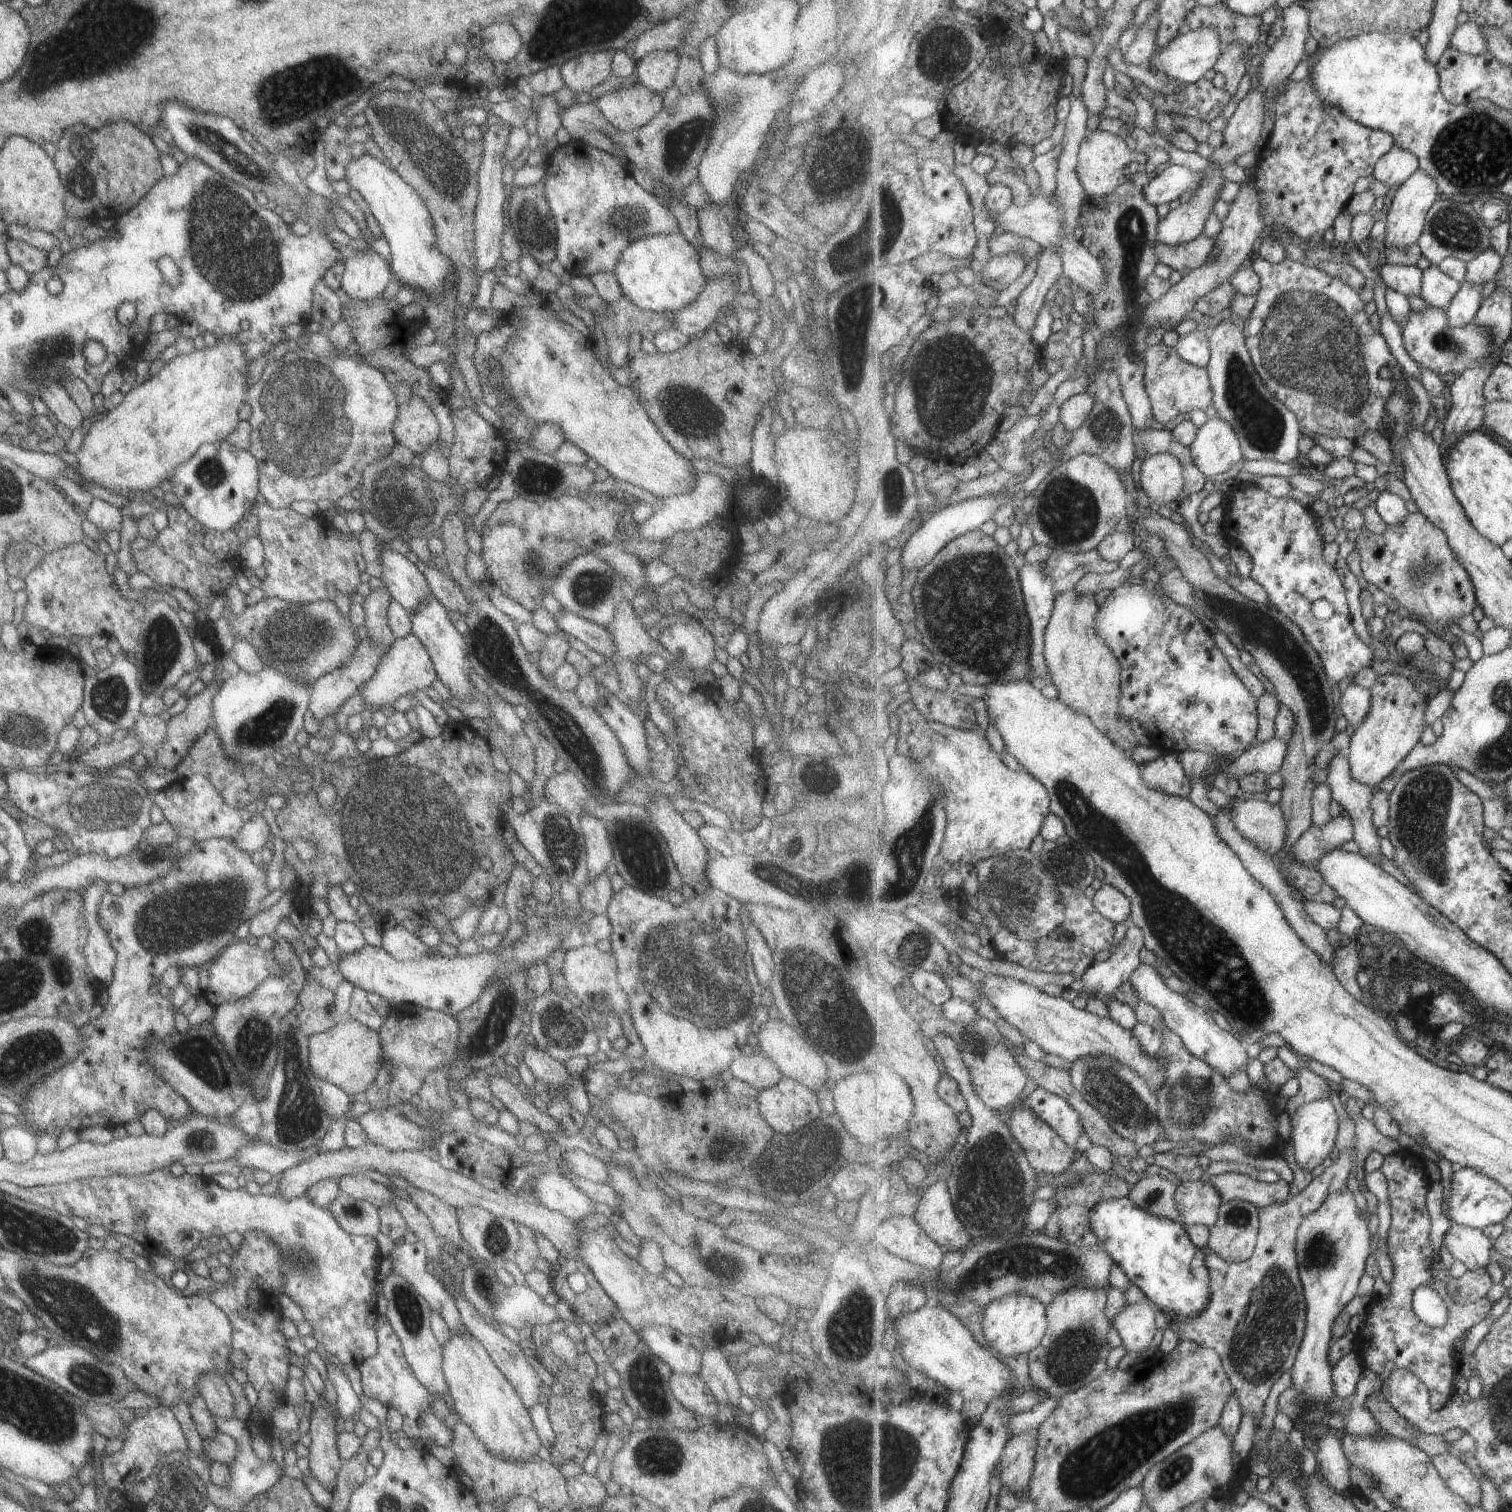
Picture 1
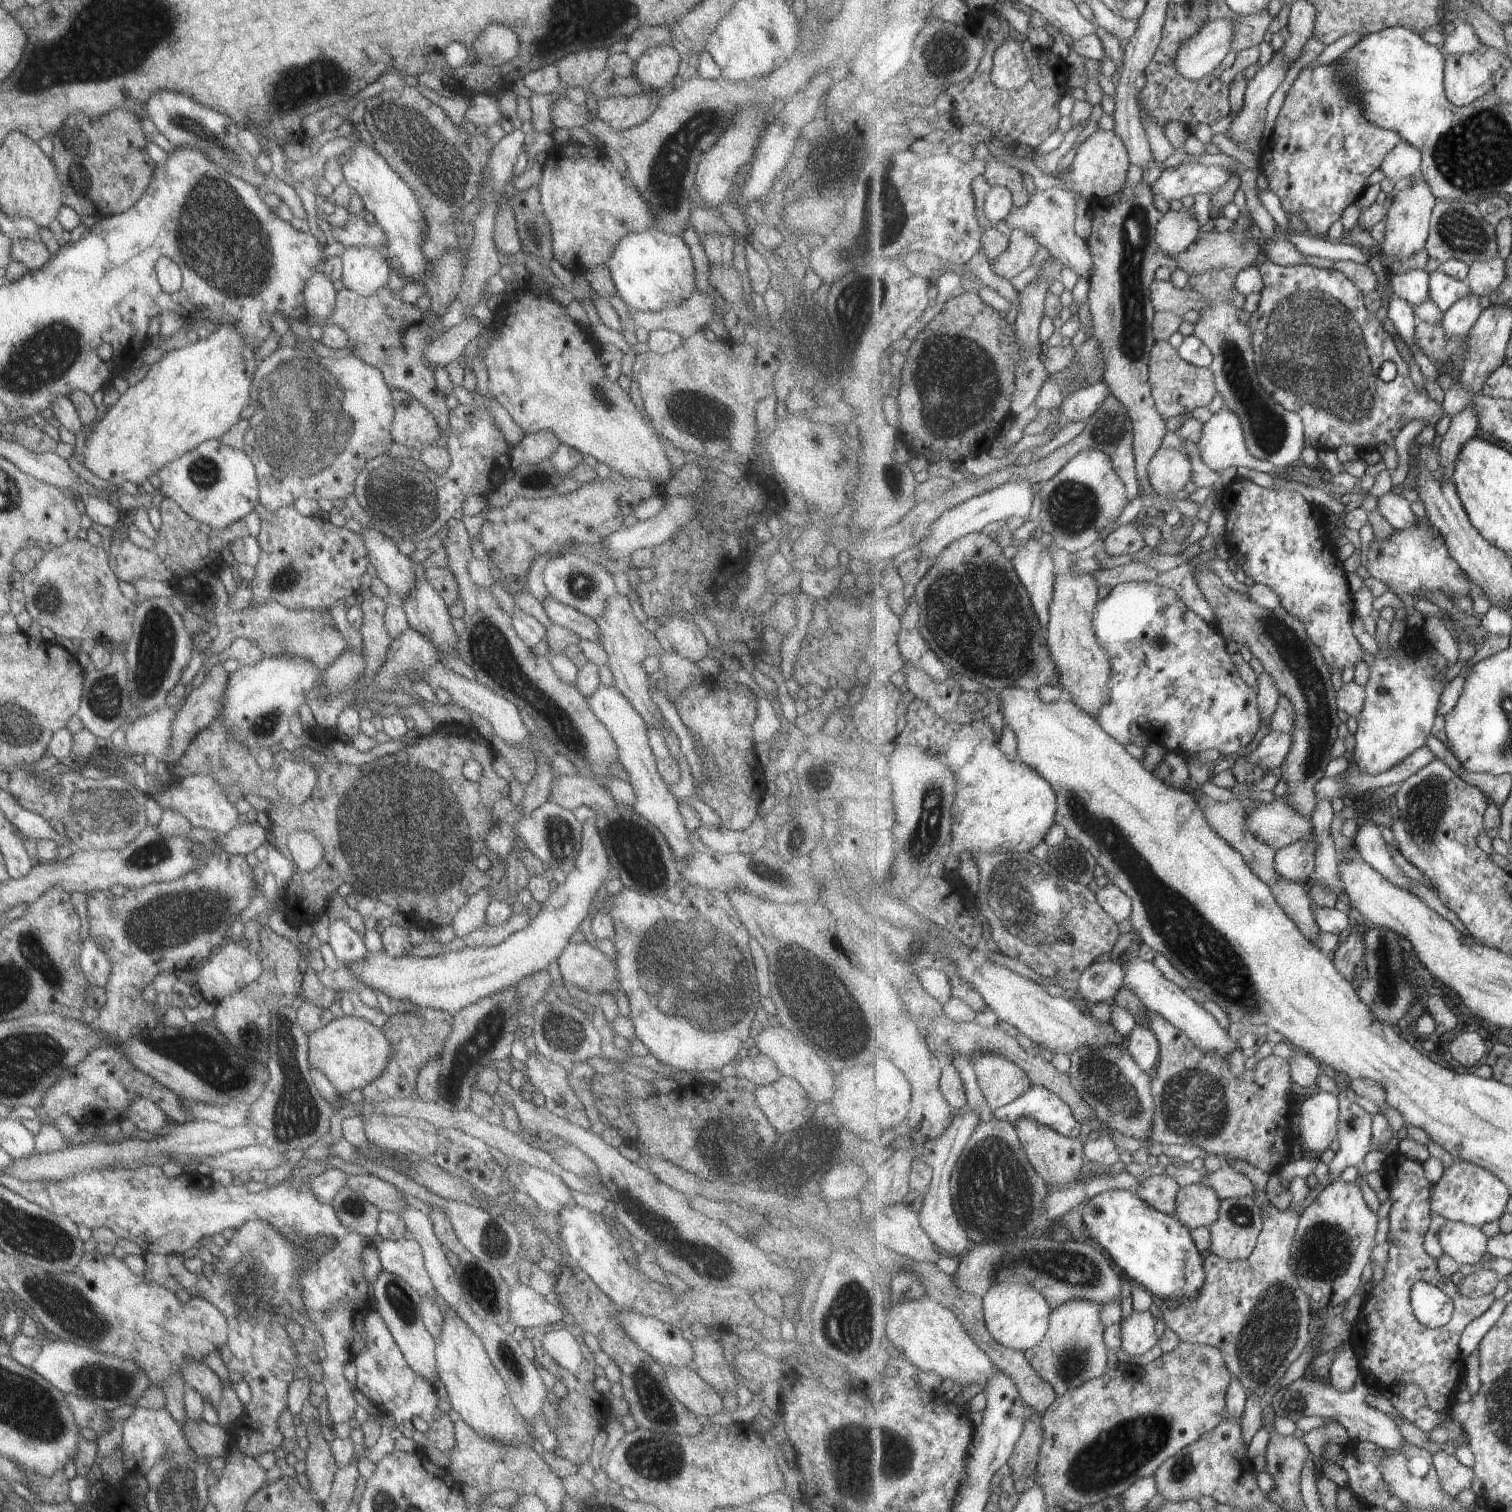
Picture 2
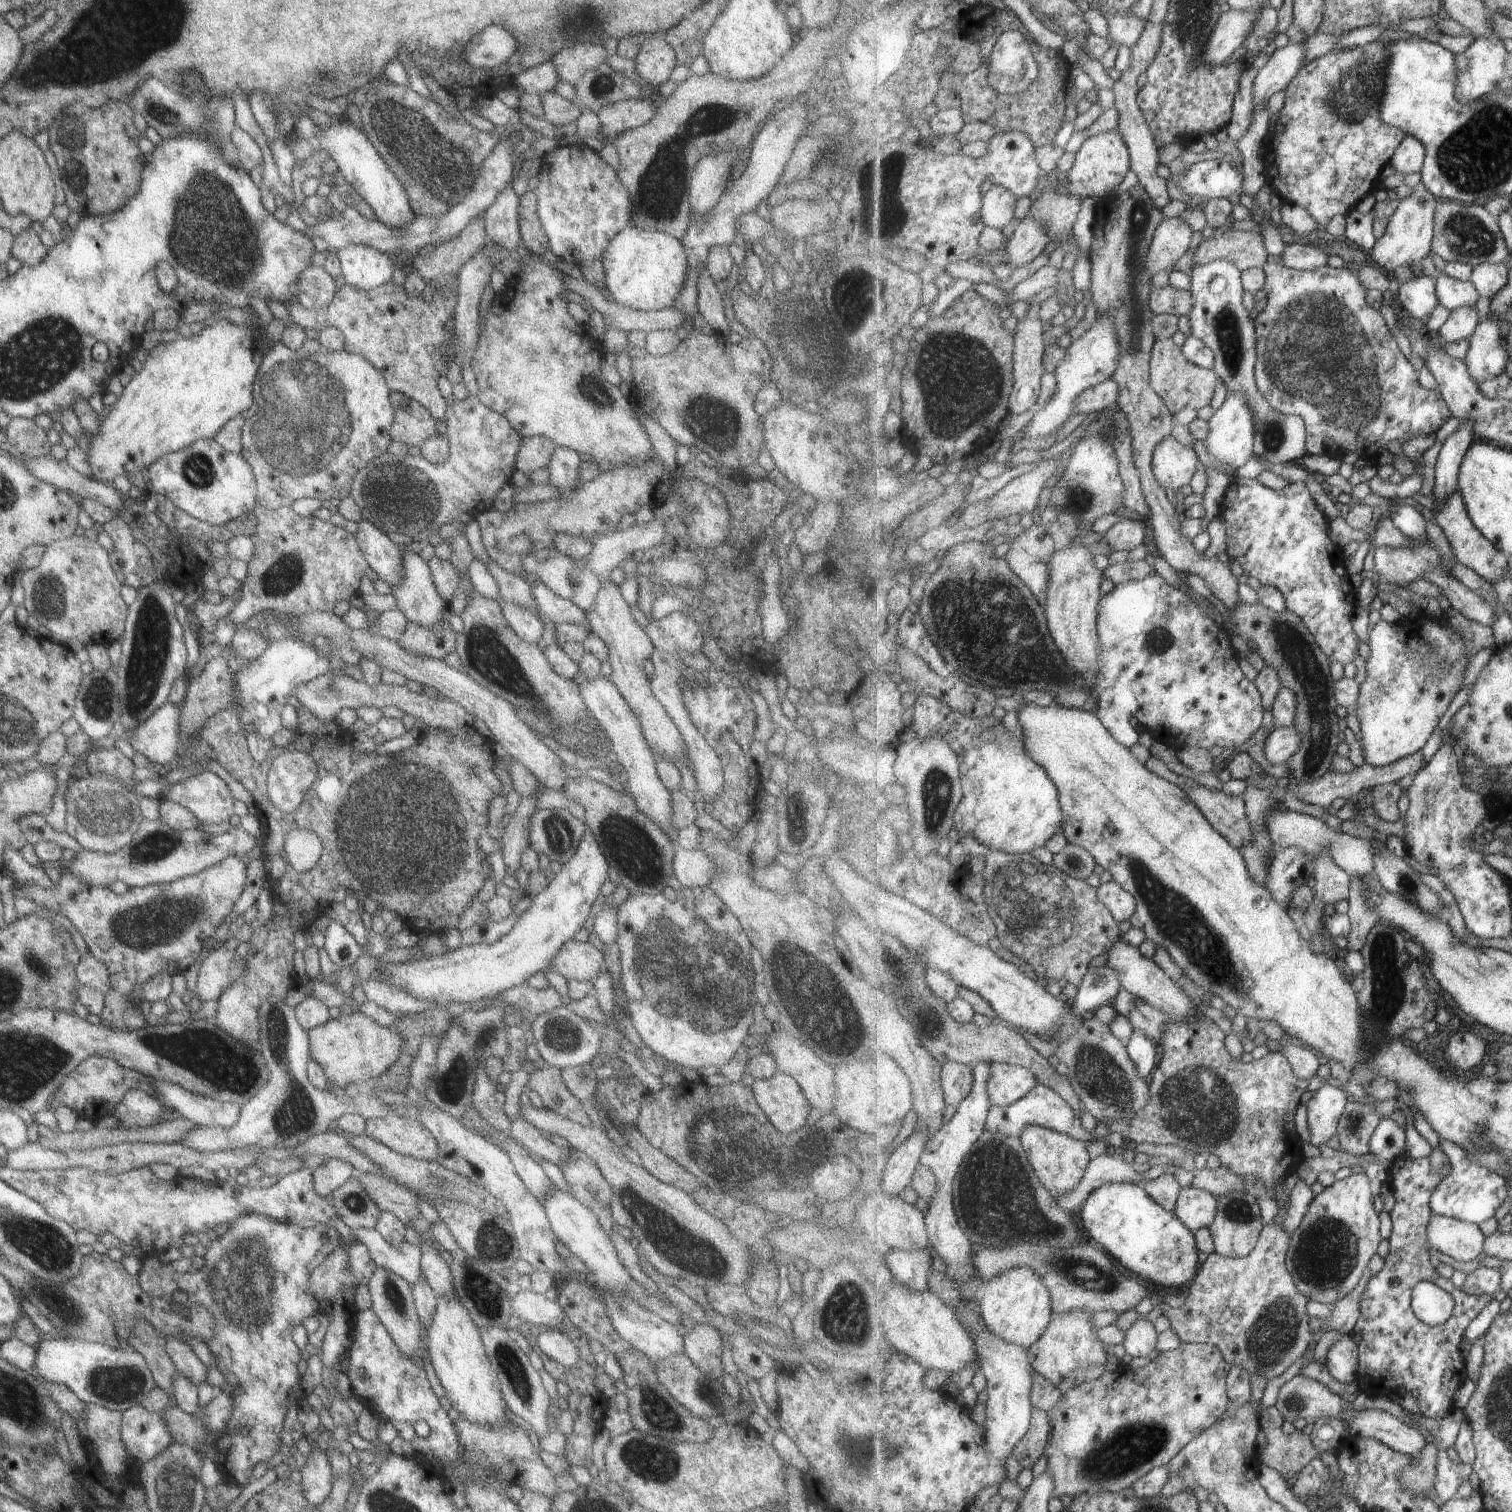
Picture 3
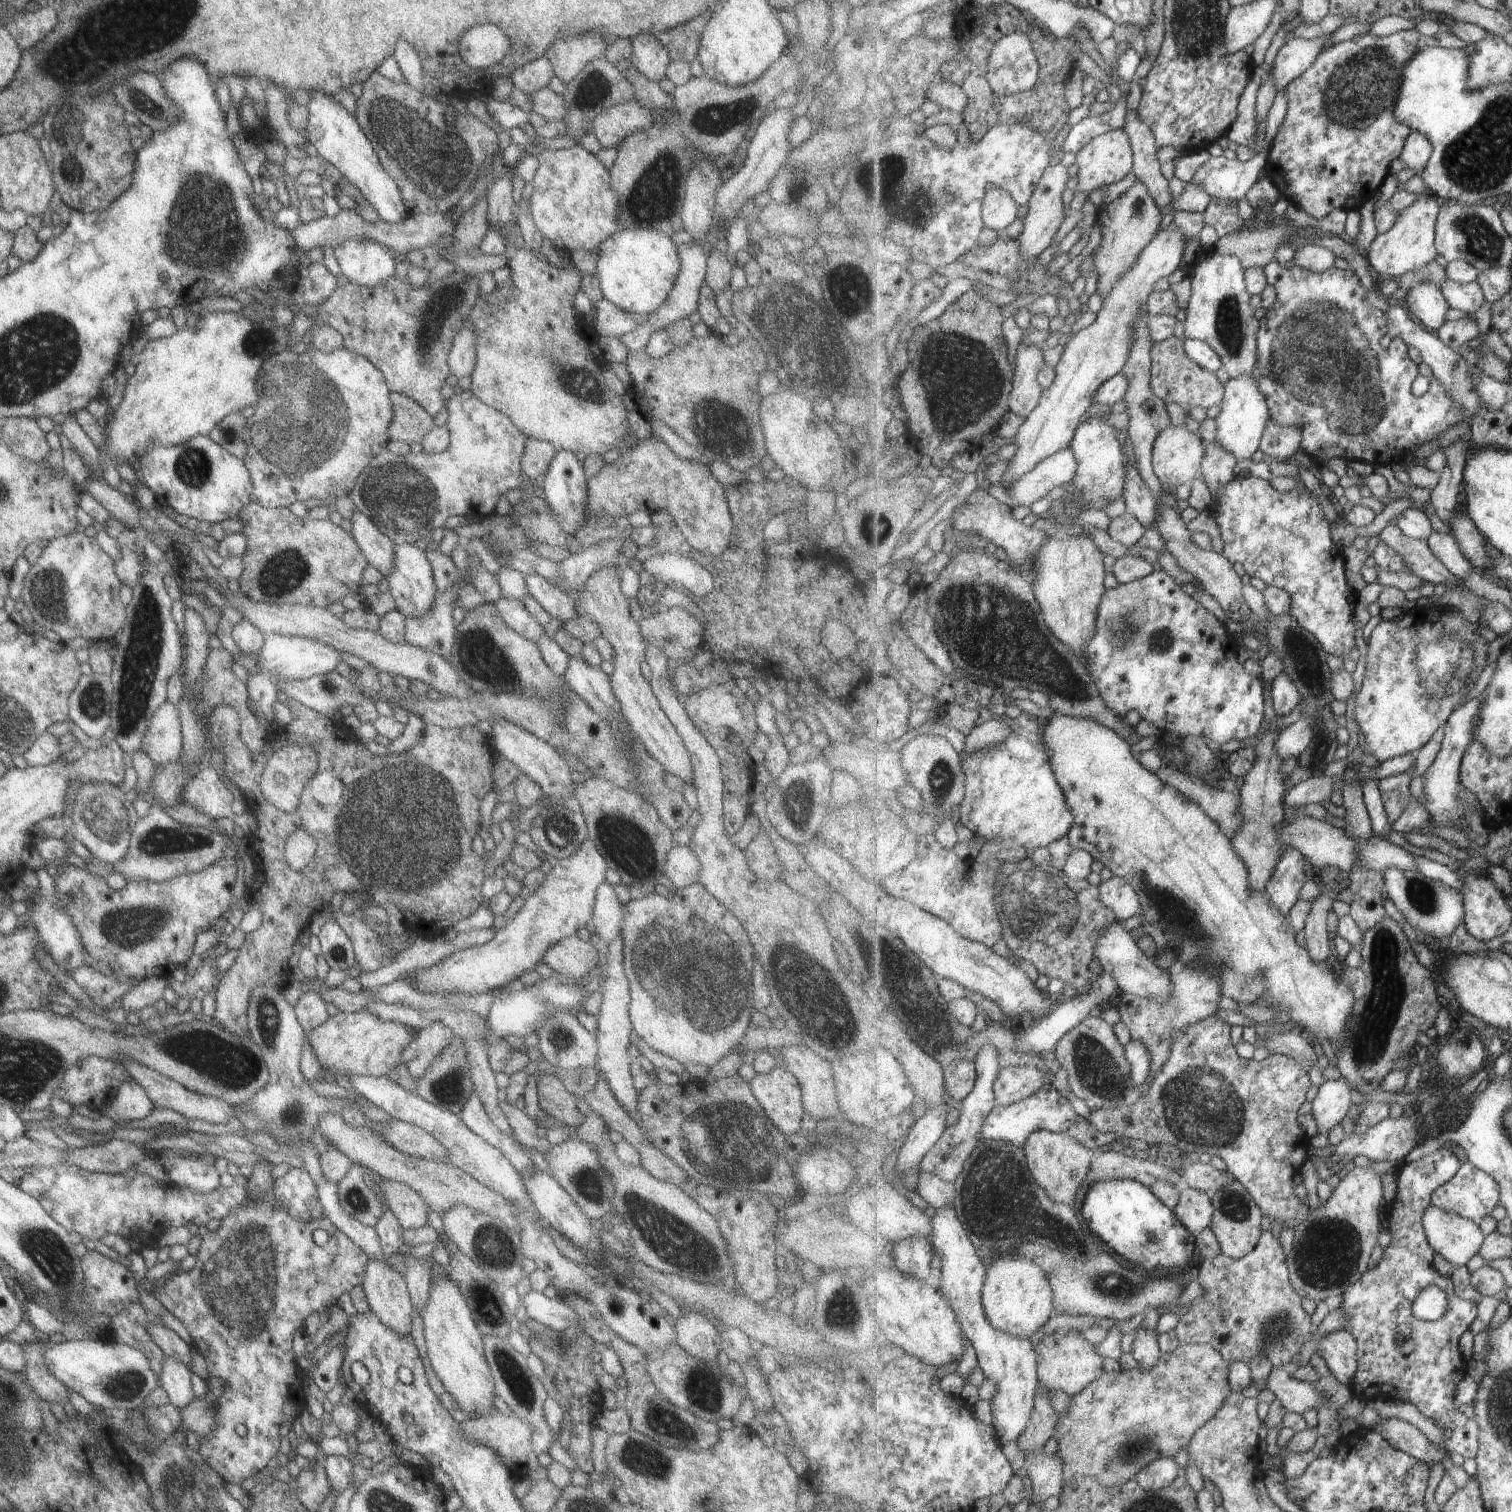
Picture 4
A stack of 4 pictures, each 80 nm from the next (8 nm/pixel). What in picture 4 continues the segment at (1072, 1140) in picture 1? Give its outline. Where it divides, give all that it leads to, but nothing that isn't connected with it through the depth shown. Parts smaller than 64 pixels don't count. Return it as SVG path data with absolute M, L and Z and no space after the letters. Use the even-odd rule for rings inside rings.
M1050 1082L1045 1083L1036 1095L1010 1104L1008 1107L995 1105L992 1113L985 1119L980 1140L1009 1141L1024 1148L1030 1134L1042 1130L1065 1133L1072 1136L1077 1142L1087 1146L1087 1148L1097 1152L1109 1149L1109 1145L1113 1142L1120 1141L1119 1136L1115 1133L1101 1132L1095 1125L1091 1124L1090 1120L1077 1114L1071 1101Z

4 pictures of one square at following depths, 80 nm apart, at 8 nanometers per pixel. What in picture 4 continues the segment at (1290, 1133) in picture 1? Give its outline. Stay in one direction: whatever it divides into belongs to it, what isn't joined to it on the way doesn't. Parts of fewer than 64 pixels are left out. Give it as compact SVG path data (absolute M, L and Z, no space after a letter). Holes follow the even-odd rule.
M1326 1080L1319 1086L1316 1097L1312 1100L1312 1114L1316 1121L1317 1133L1327 1134L1336 1124L1341 1124L1347 1116L1351 1103L1352 1086L1345 1082Z

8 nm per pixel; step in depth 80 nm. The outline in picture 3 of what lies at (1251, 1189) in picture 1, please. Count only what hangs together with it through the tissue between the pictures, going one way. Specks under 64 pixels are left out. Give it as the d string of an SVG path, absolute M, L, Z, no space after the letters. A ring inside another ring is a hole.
M1222 1165L1218 1169L1195 1169L1191 1186L1211 1192L1215 1197L1225 1196L1231 1192L1247 1192L1245 1178L1237 1176L1229 1167Z

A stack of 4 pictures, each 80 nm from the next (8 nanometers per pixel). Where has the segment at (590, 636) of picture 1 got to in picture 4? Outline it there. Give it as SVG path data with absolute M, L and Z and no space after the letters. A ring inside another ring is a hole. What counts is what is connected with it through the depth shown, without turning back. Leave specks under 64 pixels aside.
M533 573L524 574L524 583L528 594L550 618L565 622L578 616L574 600L542 576Z

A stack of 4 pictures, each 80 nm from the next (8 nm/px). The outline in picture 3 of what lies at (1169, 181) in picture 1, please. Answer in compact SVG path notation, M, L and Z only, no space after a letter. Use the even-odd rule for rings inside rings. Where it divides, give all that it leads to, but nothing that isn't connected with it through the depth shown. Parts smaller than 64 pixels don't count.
M1209 160L1188 166L1183 174L1171 179L1188 196L1201 196L1208 200L1224 198L1229 194L1245 194L1245 174L1237 170L1237 163Z

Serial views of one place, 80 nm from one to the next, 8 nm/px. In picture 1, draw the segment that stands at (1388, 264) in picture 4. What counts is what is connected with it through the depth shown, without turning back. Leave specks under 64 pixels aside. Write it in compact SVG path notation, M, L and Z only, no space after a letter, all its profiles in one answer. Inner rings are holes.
M1422 169L1417 170L1409 180L1399 187L1395 198L1392 200L1390 209L1387 212L1387 237L1385 245L1387 247L1405 248L1419 244L1421 236L1428 225L1429 210L1432 209L1440 193L1437 182Z

